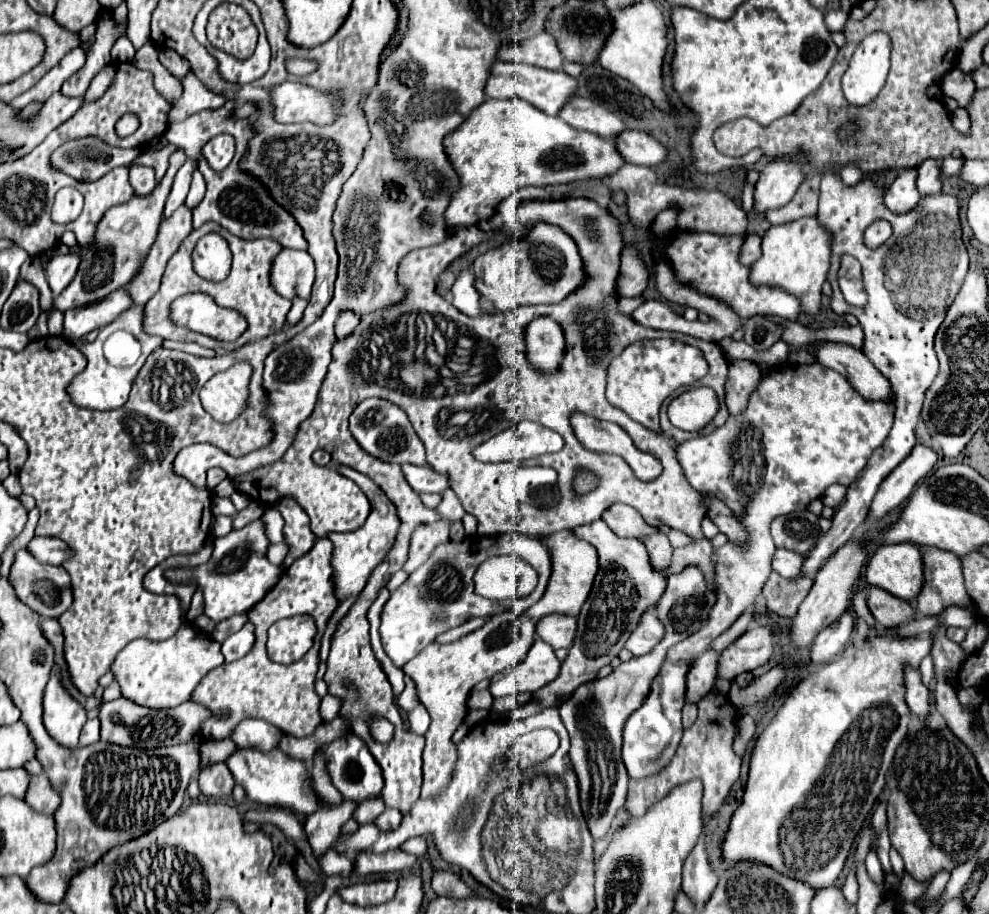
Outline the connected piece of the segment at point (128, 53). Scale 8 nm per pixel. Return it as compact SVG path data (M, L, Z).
M120 36L118 44L114 44L114 48L112 48L112 60L114 62L132 62L134 52L136 50L134 50L132 42L126 36Z

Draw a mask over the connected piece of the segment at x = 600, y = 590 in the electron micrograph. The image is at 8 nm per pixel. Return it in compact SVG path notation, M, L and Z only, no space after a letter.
M594 520L584 526L572 528L576 538L584 538L598 550L600 570L596 574L592 592L588 600L582 606L582 612L578 614L578 630L574 644L562 662L560 676L546 684L542 690L532 694L532 702L526 706L526 716L532 714L532 704L538 706L558 706L564 702L580 684L590 682L596 678L598 670L606 664L610 664L612 658L618 656L622 650L626 638L630 636L630 630L634 630L634 624L638 624L638 618L644 610L654 606L658 598L662 596L662 590L666 588L664 572L656 572L650 566L646 546L638 542L636 538L620 538L616 536L604 520Z

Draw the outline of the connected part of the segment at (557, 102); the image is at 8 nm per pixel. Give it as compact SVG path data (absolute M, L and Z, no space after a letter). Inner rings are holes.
M494 62L490 68L490 76L484 88L484 94L488 98L522 98L536 106L538 110L546 112L548 116L556 116L558 110L568 102L572 92L576 90L576 78L564 74L564 72L554 72L554 70L542 70L530 64L518 64L518 62Z

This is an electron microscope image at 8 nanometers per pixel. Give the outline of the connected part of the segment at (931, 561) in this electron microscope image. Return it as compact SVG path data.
M918 546L924 562L924 586L916 598L916 608L924 616L940 614L946 606L968 606L970 596L964 590L960 558L932 546Z

